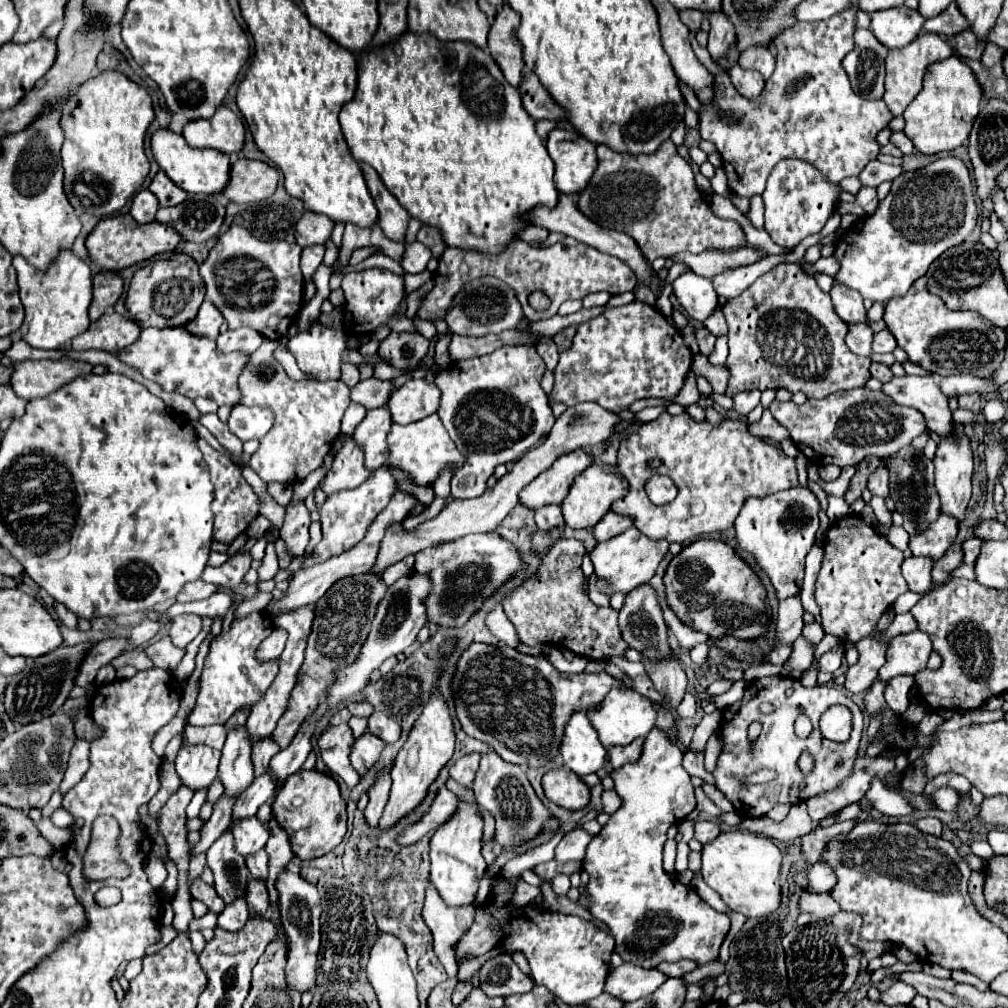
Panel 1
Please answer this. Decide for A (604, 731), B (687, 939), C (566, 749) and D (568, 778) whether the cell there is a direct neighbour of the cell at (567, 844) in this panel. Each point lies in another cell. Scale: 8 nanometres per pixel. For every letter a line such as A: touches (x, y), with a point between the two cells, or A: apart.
A: apart
B: touches (586, 848)
C: apart
D: apart

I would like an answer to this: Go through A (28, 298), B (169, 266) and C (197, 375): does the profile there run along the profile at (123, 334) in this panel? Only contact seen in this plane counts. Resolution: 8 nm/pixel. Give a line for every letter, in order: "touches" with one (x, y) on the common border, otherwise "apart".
A: touches (80, 334)
B: touches (136, 322)
C: touches (130, 344)

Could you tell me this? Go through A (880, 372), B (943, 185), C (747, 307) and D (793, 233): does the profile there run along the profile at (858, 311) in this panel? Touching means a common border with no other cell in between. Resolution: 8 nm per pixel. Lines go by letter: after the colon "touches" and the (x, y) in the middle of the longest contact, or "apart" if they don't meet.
A: apart
B: touches (850, 289)
C: touches (837, 313)
D: apart

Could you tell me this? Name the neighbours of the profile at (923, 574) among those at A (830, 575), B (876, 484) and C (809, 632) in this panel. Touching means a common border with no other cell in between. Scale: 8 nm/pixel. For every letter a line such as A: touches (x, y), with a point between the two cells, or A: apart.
A: touches (903, 575)
B: apart
C: apart

